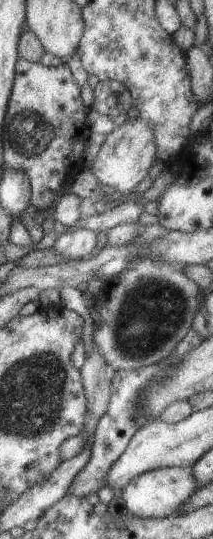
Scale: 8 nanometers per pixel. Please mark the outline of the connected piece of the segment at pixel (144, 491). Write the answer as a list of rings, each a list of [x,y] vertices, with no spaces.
[[[160,467],[152,469],[129,479],[121,487],[124,511],[137,518],[164,518],[177,516],[177,507],[185,503],[191,493],[195,493],[197,483],[189,467]]]

